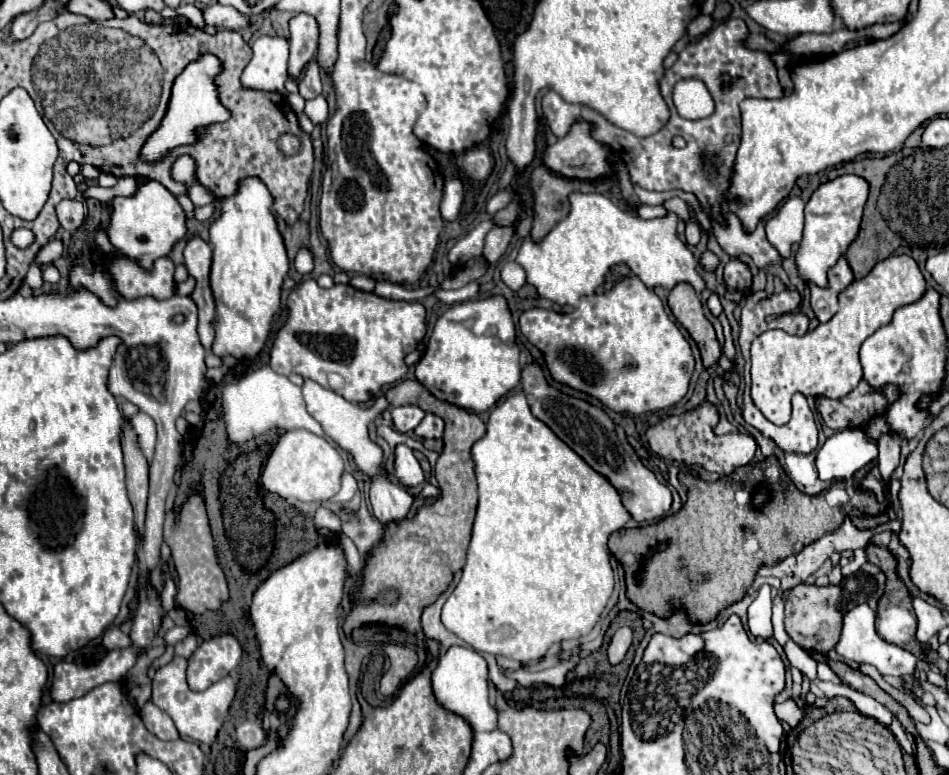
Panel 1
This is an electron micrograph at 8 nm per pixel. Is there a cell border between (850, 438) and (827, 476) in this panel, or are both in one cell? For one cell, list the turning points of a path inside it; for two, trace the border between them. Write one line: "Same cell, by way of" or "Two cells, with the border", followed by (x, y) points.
Same cell, by way of (833, 460)

